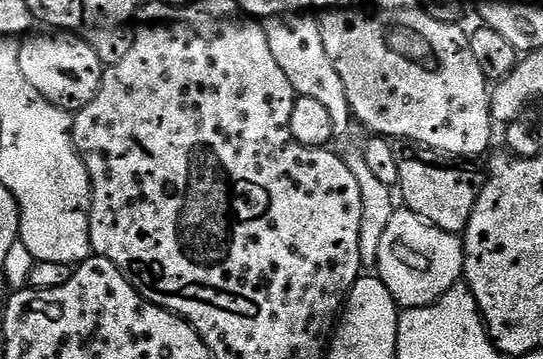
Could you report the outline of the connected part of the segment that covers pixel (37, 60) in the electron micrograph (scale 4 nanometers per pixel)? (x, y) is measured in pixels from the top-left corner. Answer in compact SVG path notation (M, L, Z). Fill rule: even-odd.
M68 32L45 33L49 34L34 33L21 42L19 68L23 76L27 76L27 84L31 84L31 88L35 88L41 98L64 110L79 111L95 100L101 83L103 63L95 48L91 48L91 44L82 38Z

